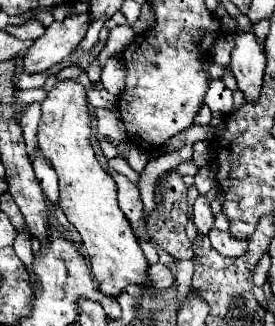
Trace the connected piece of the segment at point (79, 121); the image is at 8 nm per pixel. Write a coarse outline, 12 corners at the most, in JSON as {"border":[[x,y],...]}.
{"border":[[58,82],[38,148],[106,296],[148,260],[92,148],[86,92]]}

